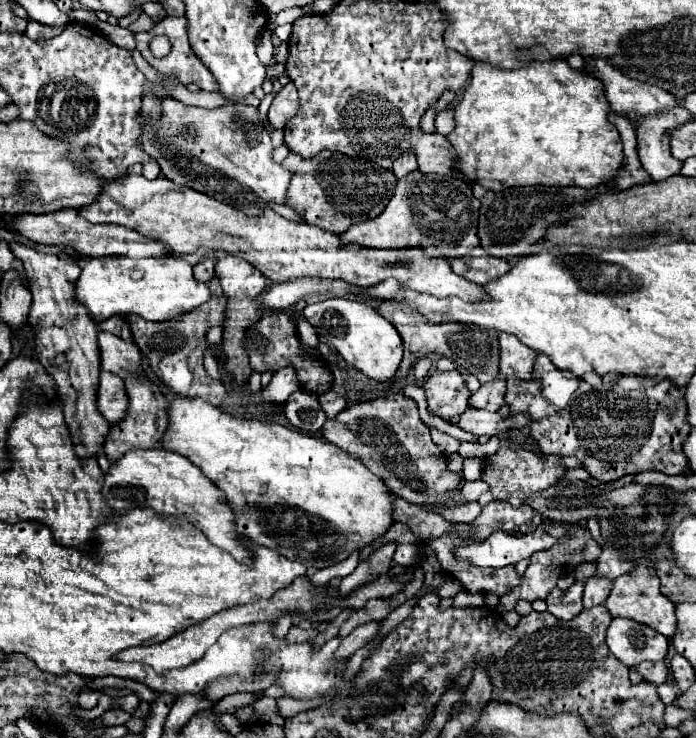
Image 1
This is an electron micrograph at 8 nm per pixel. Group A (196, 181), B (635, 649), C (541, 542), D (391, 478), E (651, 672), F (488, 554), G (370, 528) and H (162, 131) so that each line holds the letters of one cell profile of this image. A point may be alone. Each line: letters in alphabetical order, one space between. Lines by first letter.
A H
B
C F
D
E
G

